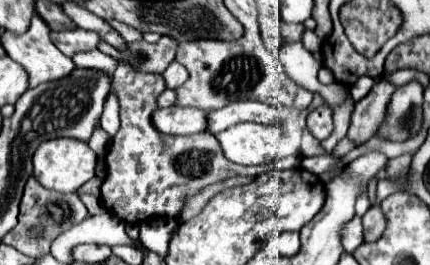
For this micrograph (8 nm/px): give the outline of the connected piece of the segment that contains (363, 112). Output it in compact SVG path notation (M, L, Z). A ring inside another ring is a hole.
M387 79L375 81L369 95L363 97L359 103L355 103L355 109L351 115L351 127L347 133L349 139L353 139L357 145L363 145L377 133L377 127L385 115L385 105L389 103L391 93L395 89L397 87Z

